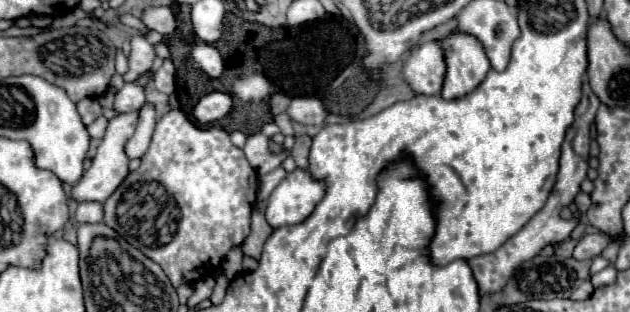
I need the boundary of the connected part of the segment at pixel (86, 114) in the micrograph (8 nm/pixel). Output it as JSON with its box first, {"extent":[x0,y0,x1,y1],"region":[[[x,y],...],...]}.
{"extent":[77,98,103,124],"region":[[[83,98],[77,102],[77,110],[79,110],[79,116],[85,124],[91,124],[101,112],[103,108],[99,106],[99,102],[95,98]]]}

